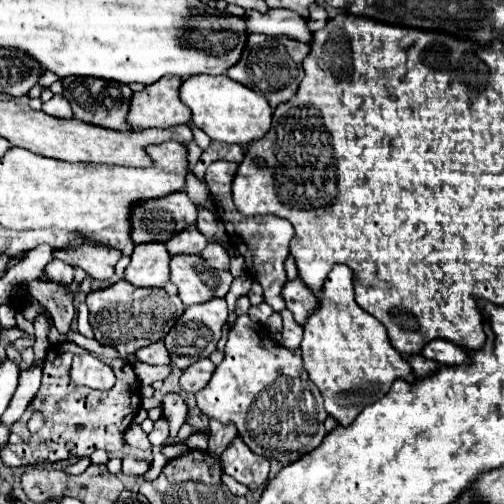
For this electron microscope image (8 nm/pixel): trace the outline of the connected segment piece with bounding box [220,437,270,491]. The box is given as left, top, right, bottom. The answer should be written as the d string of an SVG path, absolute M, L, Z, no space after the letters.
M240 437L232 441L232 447L224 451L220 457L224 473L234 477L236 481L248 485L250 491L258 489L268 481L268 471L270 471L270 461L260 459L260 455L252 453L244 443L240 443Z

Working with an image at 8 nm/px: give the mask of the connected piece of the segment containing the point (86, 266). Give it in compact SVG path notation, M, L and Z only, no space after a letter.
M84 243L80 247L54 250L52 257L84 269L94 281L106 281L114 275L114 267L122 255L110 247L88 247L88 243Z

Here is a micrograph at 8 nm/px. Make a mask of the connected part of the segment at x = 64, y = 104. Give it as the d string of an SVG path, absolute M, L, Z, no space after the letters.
M54 95L50 101L46 101L42 111L52 115L52 117L62 117L62 119L70 119L72 117L72 107L70 107L68 99L64 99L62 95Z

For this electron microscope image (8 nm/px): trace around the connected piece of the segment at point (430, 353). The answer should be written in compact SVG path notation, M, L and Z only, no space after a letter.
M434 339L432 343L428 343L428 347L424 347L422 355L426 359L434 359L440 365L462 365L462 363L470 363L468 353L464 353L464 349L444 341L444 339Z

